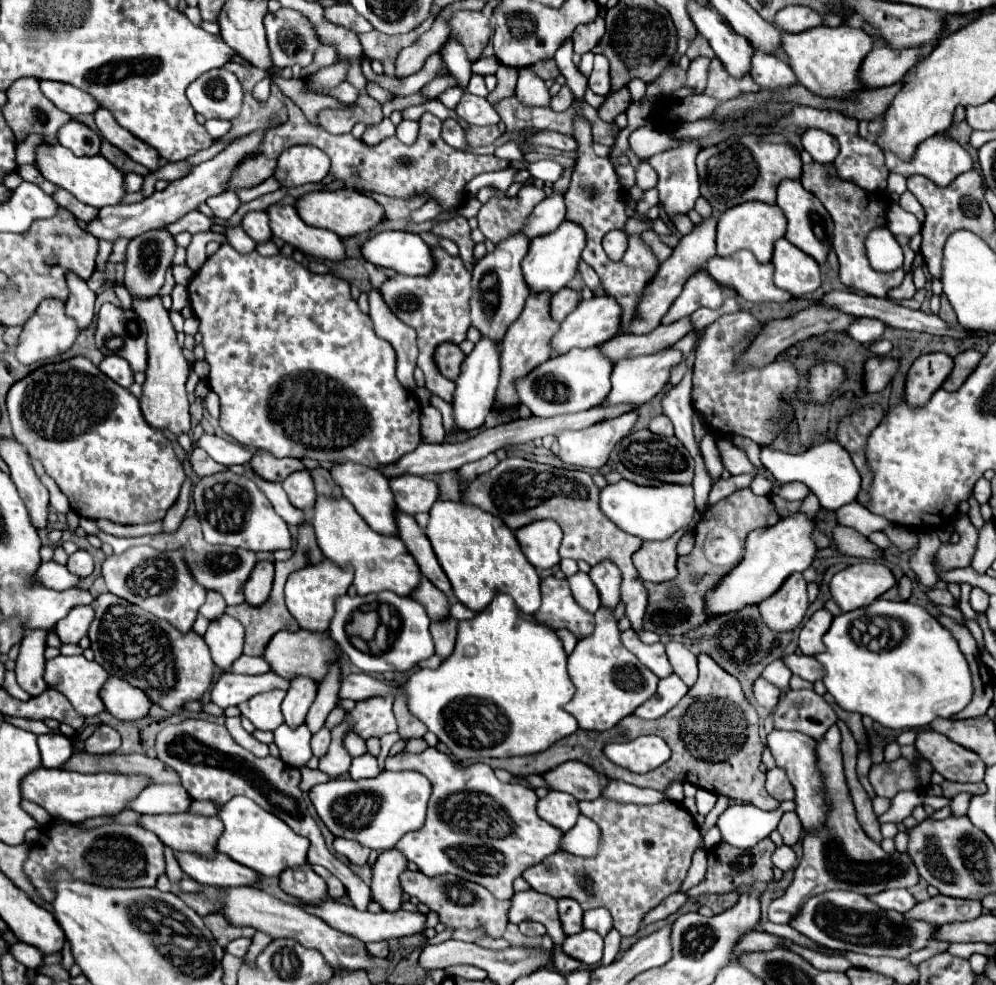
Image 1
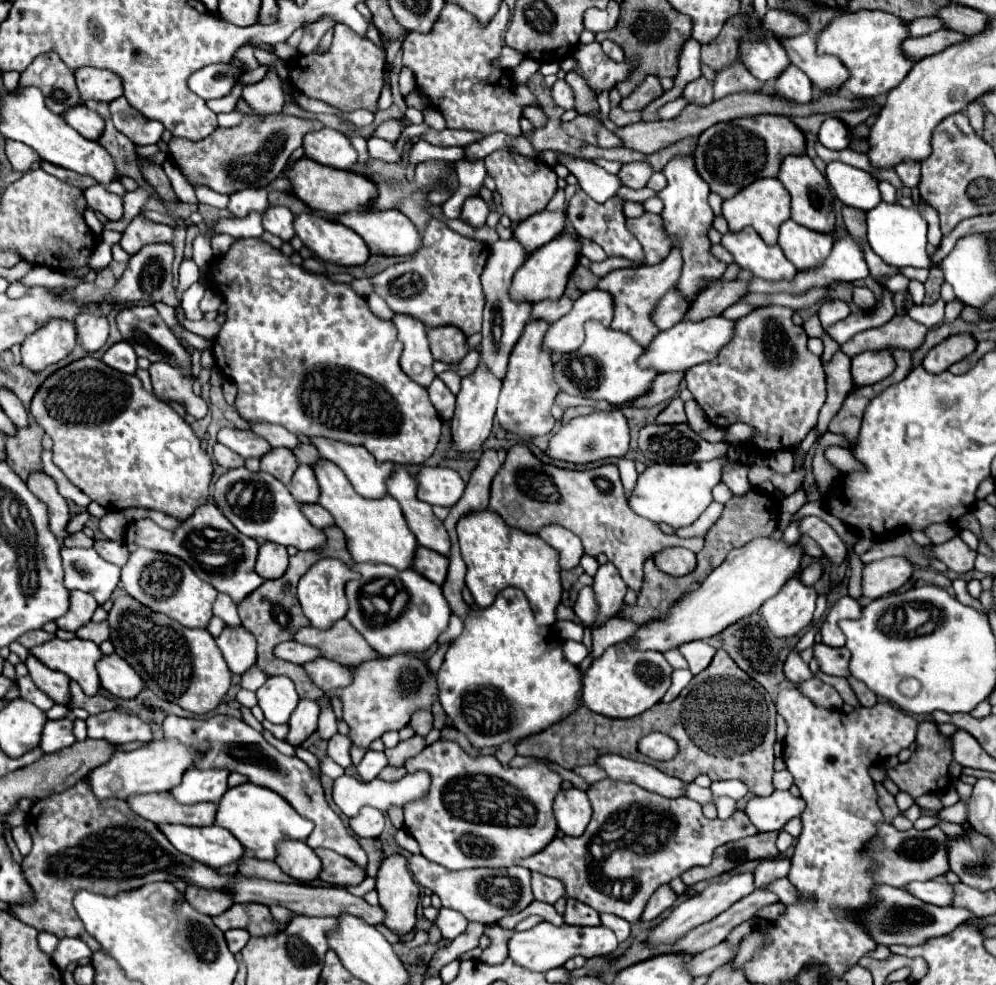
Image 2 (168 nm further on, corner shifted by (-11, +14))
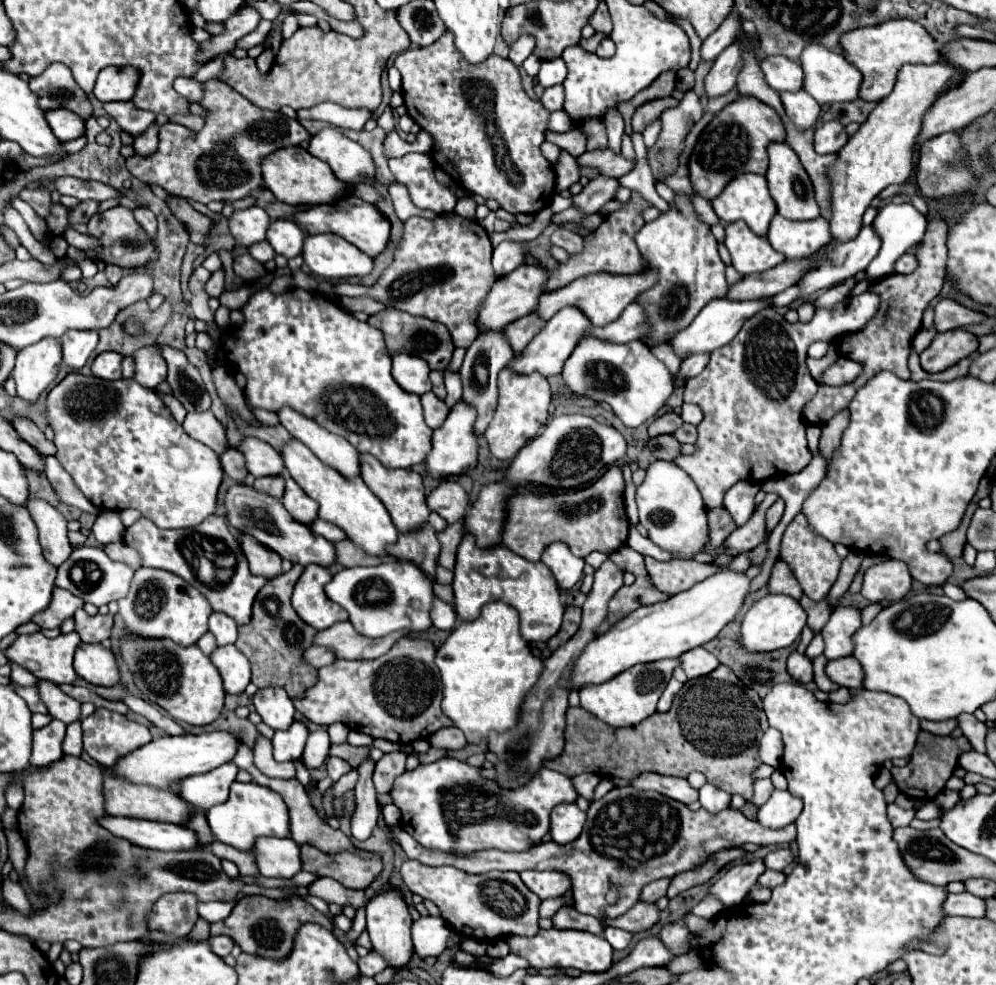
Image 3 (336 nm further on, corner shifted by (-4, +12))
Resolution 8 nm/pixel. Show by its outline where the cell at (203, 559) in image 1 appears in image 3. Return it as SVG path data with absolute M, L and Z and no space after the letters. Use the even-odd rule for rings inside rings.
M210 516L206 522L196 526L194 530L162 530L154 526L148 518L136 520L130 528L126 528L124 542L134 546L142 554L142 566L168 570L180 578L184 578L190 586L194 586L212 606L214 612L222 612L234 618L238 624L248 624L252 618L252 602L258 590L268 582L264 576L254 576L248 568L246 556L234 534L228 530L226 520L220 516ZM194 542L200 542L202 552L194 552Z

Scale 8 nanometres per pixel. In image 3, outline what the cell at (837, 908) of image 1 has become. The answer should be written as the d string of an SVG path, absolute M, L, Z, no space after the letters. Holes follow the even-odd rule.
M766 870L766 872L758 878L758 882L760 882L762 886L774 888L774 886L778 886L778 882L784 882L784 874L778 872L778 870Z

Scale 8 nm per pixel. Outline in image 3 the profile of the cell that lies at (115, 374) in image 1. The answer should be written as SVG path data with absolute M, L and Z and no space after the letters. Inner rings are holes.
M102 352L92 362L92 374L96 378L102 378L102 380L118 380L118 378L122 378L120 362L122 362L120 354L116 354L116 352Z

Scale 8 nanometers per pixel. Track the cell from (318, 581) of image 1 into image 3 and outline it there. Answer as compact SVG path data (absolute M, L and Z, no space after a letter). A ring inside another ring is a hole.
M306 566L296 582L292 606L296 614L316 630L326 630L336 622L348 620L342 606L330 602L324 594L324 586L330 582L330 574L322 566Z

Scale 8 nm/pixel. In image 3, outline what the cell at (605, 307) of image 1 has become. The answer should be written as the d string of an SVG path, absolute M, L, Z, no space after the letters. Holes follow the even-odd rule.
M562 308L560 312L556 312L544 326L542 330L532 338L532 342L520 352L518 358L512 360L510 370L514 374L532 374L538 372L544 378L556 376L562 372L564 362L568 360L568 356L572 354L572 350L576 348L578 336L590 326L590 320L584 318L584 314L578 308Z

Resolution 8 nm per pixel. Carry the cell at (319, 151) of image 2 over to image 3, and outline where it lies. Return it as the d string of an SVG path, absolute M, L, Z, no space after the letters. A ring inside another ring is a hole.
M324 128L322 132L318 132L312 140L310 140L310 146L308 146L308 152L320 160L324 160L334 176L346 184L356 184L356 182L364 182L366 178L370 178L372 182L376 180L376 166L372 162L372 154L370 150L366 150L364 146L356 144L354 140L346 138L338 128Z

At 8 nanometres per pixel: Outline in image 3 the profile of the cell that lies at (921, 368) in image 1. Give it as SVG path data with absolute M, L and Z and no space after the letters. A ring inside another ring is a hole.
M956 328L938 334L930 346L920 354L922 368L926 372L942 372L962 358L968 358L978 350L978 338L966 328Z

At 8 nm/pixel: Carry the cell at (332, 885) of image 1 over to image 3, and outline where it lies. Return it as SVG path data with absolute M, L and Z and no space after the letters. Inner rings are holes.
M310 844L300 848L300 858L302 870L314 872L316 876L330 876L346 888L368 888L384 868L382 860L362 860L350 852L330 856Z

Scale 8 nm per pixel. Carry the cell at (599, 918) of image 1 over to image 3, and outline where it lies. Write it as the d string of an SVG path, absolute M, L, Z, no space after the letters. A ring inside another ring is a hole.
M604 928L604 938L612 944L614 950L624 950L630 944L632 934L626 930L618 930L618 928Z

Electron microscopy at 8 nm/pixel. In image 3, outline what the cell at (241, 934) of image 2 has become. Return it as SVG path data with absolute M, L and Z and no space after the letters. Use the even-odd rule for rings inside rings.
M210 936L208 944L210 944L210 950L214 950L214 954L220 958L228 956L232 950L232 938L226 938L226 936Z

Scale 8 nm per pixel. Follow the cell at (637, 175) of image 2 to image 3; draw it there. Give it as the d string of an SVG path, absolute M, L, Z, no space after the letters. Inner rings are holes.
M598 176L598 178L590 180L590 184L578 196L572 198L572 206L576 206L584 214L594 214L606 202L612 200L612 196L618 190L618 186L620 186L618 180L606 178L606 176Z

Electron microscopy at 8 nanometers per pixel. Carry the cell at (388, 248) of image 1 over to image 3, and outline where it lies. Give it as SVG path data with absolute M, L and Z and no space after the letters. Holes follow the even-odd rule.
M342 196L334 204L310 206L306 210L300 210L298 214L294 214L290 220L296 222L300 228L304 228L306 234L326 234L326 232L330 232L330 234L342 236L344 240L348 240L350 244L354 244L362 252L370 254L372 258L378 256L386 248L388 238L390 238L390 222L386 220L386 216L380 214L374 204L368 204L368 202L364 202L356 196Z

